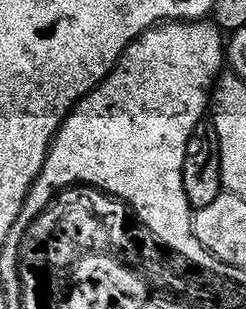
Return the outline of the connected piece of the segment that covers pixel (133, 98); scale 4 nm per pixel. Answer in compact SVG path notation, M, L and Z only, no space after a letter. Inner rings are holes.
M168 29L168 33L156 33L156 37L148 37L148 41L140 41L140 45L136 45L136 49L132 49L132 53L124 53L120 59L118 68L98 88L93 89L87 97L83 97L76 104L75 109L65 117L63 125L56 132L56 140L52 142L52 147L48 150L48 157L44 160L44 169L40 172L39 177L36 178L36 182L32 185L32 189L28 193L22 214L23 220L25 222L28 220L28 223L35 222L51 206L48 204L51 203L52 196L55 195L56 188L59 185L88 185L84 187L91 187L93 190L99 191L123 203L131 210L134 217L134 212L136 212L135 220L143 225L145 229L150 230L153 238L165 250L171 251L173 249L177 253L173 253L177 258L203 258L205 256L204 248L200 240L196 237L196 232L192 229L194 210L188 198L189 182L186 180L186 170L190 165L190 146L197 136L202 122L205 120L204 112L207 109L209 112L210 94L213 92L222 70L225 68L223 65L226 65L226 41L216 41L216 33L212 33L212 29Z

